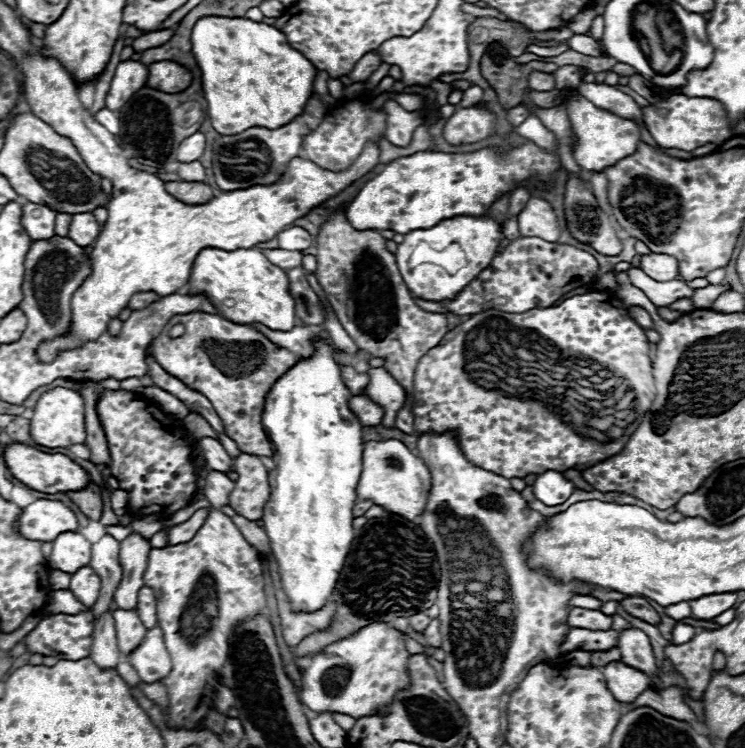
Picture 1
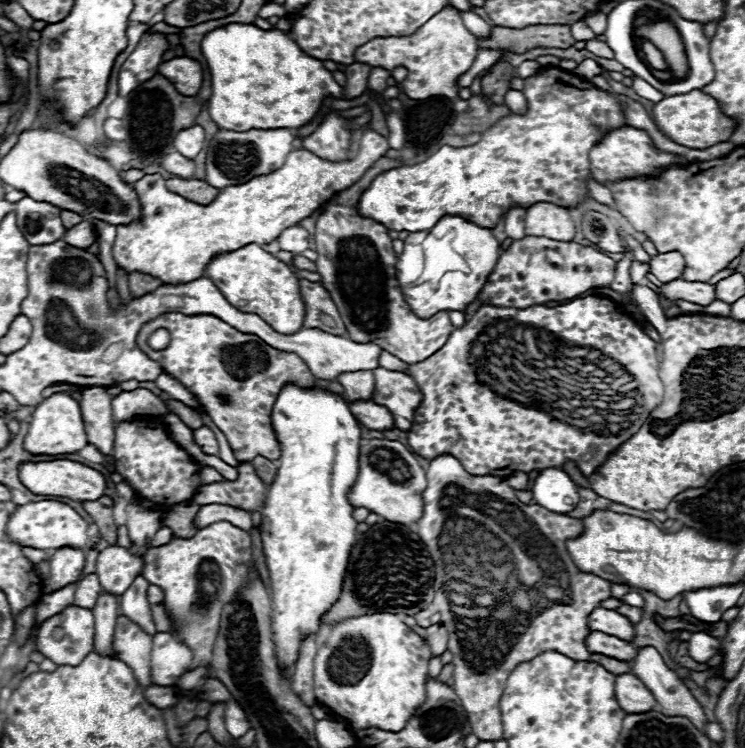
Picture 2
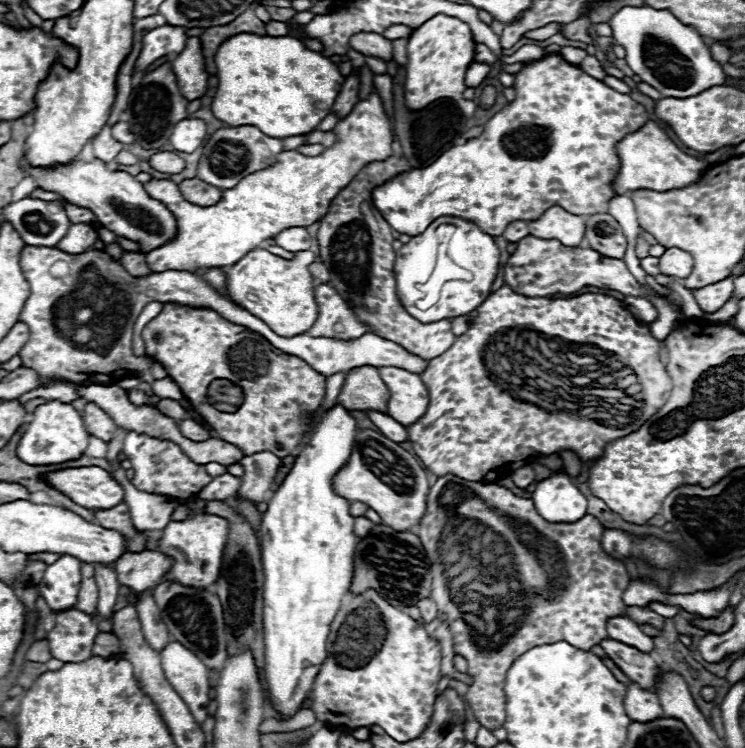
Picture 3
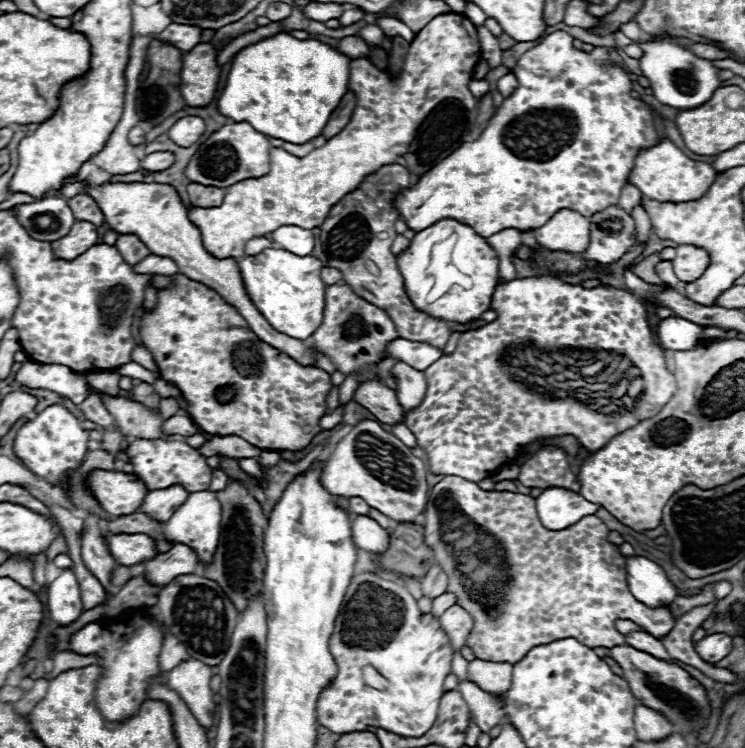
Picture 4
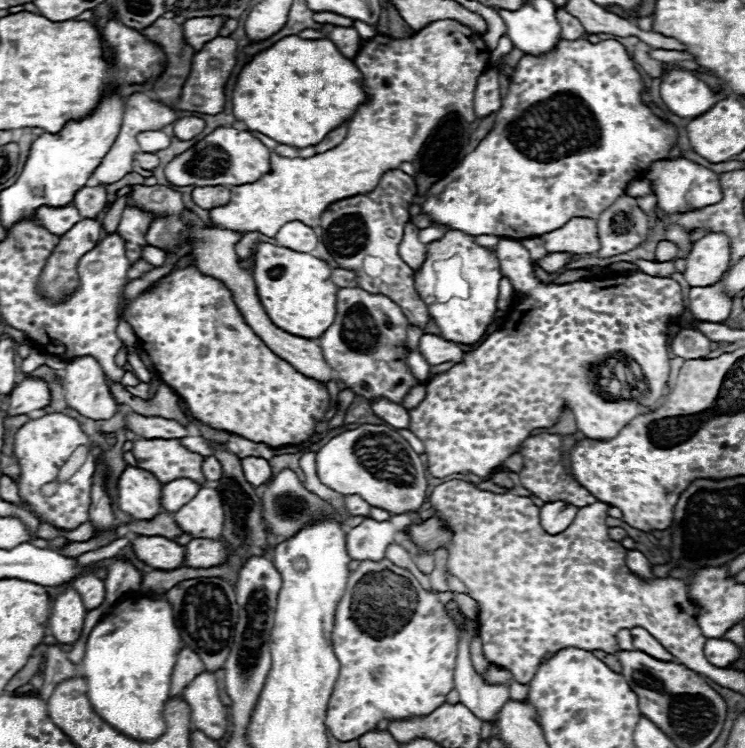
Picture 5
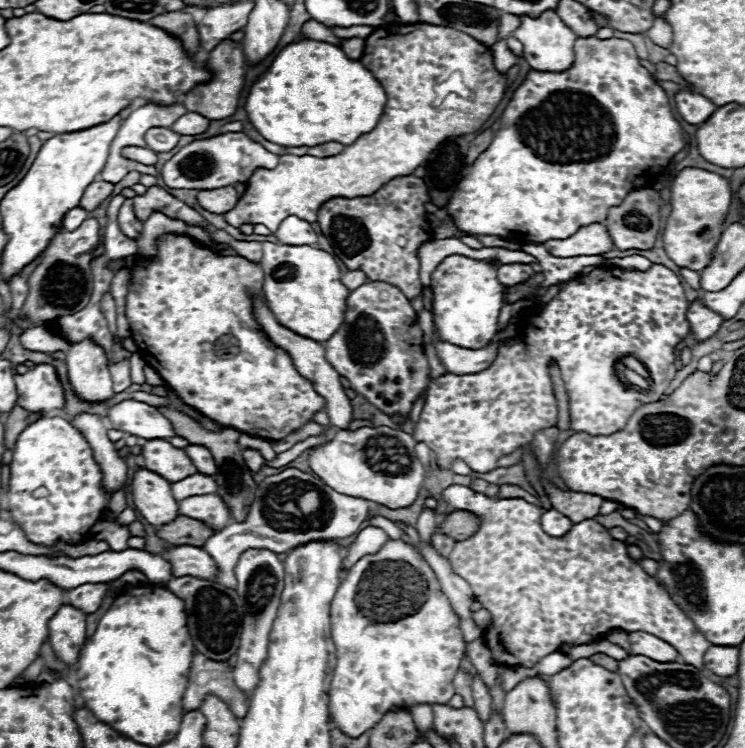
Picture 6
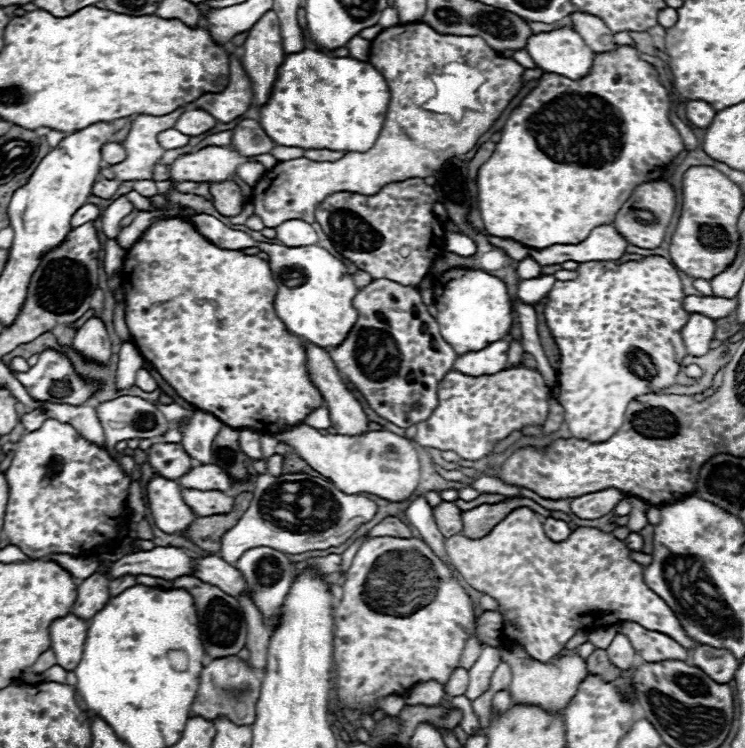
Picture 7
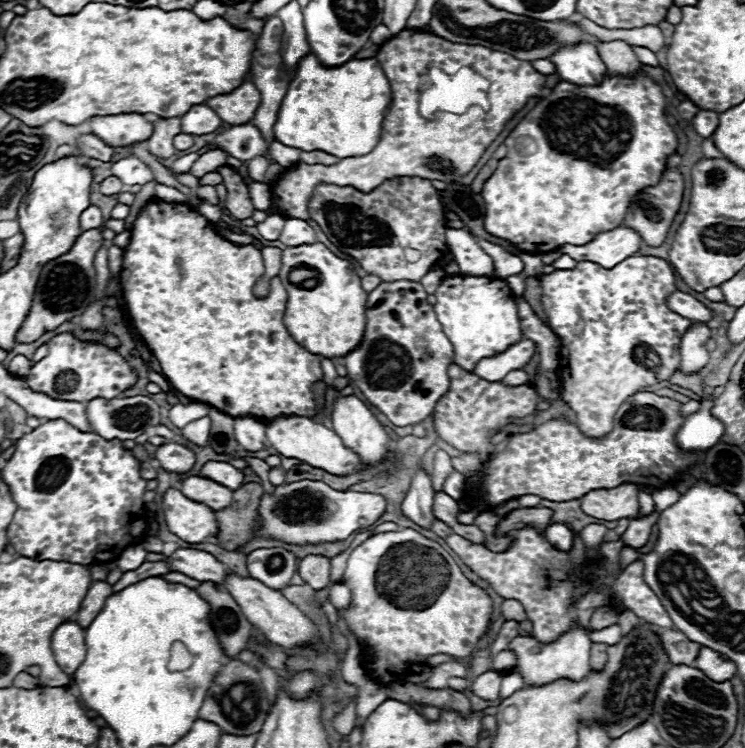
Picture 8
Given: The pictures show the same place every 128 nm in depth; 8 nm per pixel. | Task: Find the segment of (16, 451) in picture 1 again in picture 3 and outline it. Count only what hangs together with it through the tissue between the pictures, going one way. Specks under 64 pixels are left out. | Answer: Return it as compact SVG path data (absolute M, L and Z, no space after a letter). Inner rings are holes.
M82 466L82 468L64 468L46 472L44 480L48 486L56 488L72 502L84 508L112 508L122 502L124 490L118 482L98 466Z

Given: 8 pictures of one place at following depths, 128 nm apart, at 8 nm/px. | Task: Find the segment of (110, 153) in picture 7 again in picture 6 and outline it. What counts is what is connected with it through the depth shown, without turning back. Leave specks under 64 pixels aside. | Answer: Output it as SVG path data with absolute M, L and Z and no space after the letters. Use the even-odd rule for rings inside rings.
M130 146L130 148L124 148L122 154L126 158L130 158L130 160L146 164L146 166L154 166L156 164L156 152L148 150L148 148L134 148L134 146Z

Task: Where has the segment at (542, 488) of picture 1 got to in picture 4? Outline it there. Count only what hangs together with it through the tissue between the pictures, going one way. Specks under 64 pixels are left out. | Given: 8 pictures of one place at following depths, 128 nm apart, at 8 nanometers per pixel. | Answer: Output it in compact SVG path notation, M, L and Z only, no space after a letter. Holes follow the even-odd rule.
M546 488L536 498L538 518L548 530L564 530L580 518L594 514L598 508L598 504L588 502L582 494L566 488Z

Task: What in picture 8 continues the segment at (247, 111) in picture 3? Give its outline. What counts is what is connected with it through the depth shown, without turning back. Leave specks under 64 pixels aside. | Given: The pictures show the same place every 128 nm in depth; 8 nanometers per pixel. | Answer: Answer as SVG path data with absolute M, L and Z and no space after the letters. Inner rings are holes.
M314 54L304 56L288 84L274 124L274 138L304 152L322 150L338 158L364 156L380 140L382 122L390 104L390 84L376 58L348 60L340 66L322 66Z

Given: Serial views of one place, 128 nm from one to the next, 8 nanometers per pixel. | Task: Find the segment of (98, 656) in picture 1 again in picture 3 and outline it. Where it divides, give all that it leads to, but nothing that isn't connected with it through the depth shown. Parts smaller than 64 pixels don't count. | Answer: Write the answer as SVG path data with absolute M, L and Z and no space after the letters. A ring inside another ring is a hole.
M100 566L96 568L96 584L98 584L98 590L100 590L100 596L98 596L98 606L96 606L96 616L100 620L104 618L110 618L114 614L114 604L116 604L116 598L118 598L118 580L116 580L116 574L114 570L110 570L108 566Z

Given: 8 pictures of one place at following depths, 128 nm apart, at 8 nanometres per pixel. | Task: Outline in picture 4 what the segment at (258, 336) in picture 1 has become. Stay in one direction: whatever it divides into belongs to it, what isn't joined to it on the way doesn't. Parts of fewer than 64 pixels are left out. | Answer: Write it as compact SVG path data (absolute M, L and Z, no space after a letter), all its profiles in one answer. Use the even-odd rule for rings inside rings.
M176 274L176 276L174 276L174 284L172 284L168 290L158 292L158 306L156 306L156 310L142 316L142 320L140 320L140 338L142 338L142 344L152 352L152 356L154 356L158 368L160 368L162 378L168 380L168 382L172 382L172 384L182 392L184 400L188 402L188 414L190 414L190 418L192 418L204 432L214 434L214 436L242 436L246 442L250 442L250 444L254 444L256 448L262 448L262 450L292 450L292 452L306 448L306 446L310 444L310 440L320 432L318 422L320 422L320 418L326 414L326 396L328 396L328 392L330 392L330 388L332 388L330 374L324 372L324 370L320 370L320 368L302 366L302 364L298 364L296 360L292 360L290 356L286 356L286 354L278 352L276 348L272 348L272 346L264 344L262 340L258 340L258 336L252 332L252 328L246 324L246 320L236 312L236 308L230 306L230 304L226 304L224 298L222 298L218 292L206 288L204 284L192 282L192 280L186 278L184 274ZM224 384L232 384L232 386L238 390L238 396L236 396L230 404L218 404L216 398L214 398L214 392L216 392L220 386L224 386Z

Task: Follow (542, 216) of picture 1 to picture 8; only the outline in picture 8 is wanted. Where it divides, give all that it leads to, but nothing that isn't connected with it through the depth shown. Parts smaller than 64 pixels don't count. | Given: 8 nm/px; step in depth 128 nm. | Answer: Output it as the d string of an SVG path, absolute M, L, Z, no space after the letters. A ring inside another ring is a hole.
M620 226L610 232L600 232L590 244L582 244L582 246L564 244L558 250L574 258L576 262L588 260L604 268L614 268L624 258L634 256L640 246L642 246L642 238L634 230Z

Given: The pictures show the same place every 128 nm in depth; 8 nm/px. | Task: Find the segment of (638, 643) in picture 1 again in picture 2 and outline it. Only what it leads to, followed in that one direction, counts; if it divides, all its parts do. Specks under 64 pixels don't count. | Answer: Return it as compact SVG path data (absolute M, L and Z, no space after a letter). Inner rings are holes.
M644 646L638 648L638 656L632 662L632 672L650 688L650 692L654 692L656 702L660 704L660 710L666 712L666 716L686 716L692 720L692 724L702 730L706 724L706 716L700 708L700 704L694 700L692 692L686 688L686 684L676 676L676 672L672 668L668 668L668 664L664 662L664 658L660 656L660 652L654 646Z

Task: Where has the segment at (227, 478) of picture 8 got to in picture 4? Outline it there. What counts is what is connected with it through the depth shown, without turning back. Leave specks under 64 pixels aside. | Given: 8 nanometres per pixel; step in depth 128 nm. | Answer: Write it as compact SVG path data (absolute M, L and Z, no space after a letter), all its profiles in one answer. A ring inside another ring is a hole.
M182 486L150 490L142 500L140 512L146 512L146 516L164 524L186 502L186 498L188 498L188 492Z

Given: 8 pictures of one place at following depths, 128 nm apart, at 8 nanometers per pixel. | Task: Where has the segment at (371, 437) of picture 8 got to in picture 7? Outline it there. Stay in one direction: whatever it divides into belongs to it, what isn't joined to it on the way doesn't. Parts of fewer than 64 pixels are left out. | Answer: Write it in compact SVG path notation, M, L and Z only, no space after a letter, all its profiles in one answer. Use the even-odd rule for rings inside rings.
M304 344L304 346L306 346L306 366L308 366L308 372L310 372L310 380L322 392L324 404L330 410L332 428L336 428L336 432L344 434L344 436L354 436L354 434L366 432L368 430L368 418L366 418L364 410L362 410L360 402L354 398L354 394L342 382L342 376L338 372L338 368L334 366L330 354L324 348L318 348L314 344Z

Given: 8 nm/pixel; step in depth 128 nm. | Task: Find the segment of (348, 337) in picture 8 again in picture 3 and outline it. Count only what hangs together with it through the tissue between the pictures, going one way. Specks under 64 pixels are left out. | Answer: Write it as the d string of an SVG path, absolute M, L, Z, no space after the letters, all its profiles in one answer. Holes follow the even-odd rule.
M254 248L236 264L224 268L226 292L250 314L264 320L278 336L298 336L306 332L318 316L318 306L314 302L314 278L308 272L308 264L316 261L318 256L310 250L298 252L294 260L284 260L268 250Z

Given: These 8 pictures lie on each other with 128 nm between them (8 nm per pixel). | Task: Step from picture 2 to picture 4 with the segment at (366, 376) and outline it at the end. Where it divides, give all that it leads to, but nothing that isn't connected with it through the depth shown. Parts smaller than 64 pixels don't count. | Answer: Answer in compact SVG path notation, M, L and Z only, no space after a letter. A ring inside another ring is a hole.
M382 380L360 382L352 394L352 400L370 410L382 424L404 422L404 412L398 404L396 392L388 388ZM338 406L332 414L326 414L322 420L320 420L320 428L322 430L332 430L334 426L338 426L342 422L342 414L344 414L344 406Z

